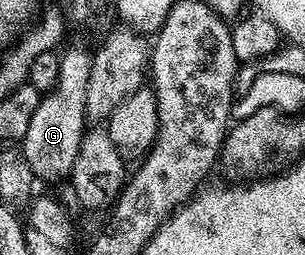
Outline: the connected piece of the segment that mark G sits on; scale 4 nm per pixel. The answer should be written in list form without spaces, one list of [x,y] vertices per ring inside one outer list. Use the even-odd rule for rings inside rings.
[[[79,44],[66,48],[62,49],[59,57],[60,73],[57,75],[56,84],[49,92],[40,95],[37,110],[34,111],[29,128],[21,141],[25,162],[29,162],[29,170],[33,170],[35,179],[39,182],[63,182],[70,177],[73,162],[77,162],[79,147],[85,135],[85,98],[89,86],[92,53],[86,52]]]

